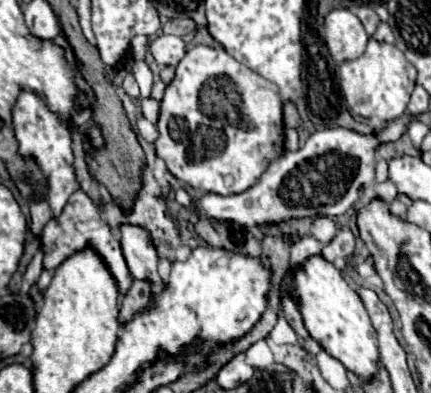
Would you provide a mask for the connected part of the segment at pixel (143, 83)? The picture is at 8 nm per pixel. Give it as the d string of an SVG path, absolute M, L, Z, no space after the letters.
M136 61L132 67L132 73L136 77L136 83L140 85L140 97L150 97L152 89L152 71L144 61Z

